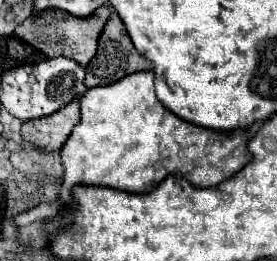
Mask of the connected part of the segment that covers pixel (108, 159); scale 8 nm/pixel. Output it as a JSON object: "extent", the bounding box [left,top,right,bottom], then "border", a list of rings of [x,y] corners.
{"extent":[47,73,249,219],"border":[[[133,73],[123,77],[121,81],[105,87],[91,87],[81,97],[81,121],[69,135],[67,143],[61,147],[63,161],[63,187],[59,197],[47,203],[47,219],[55,217],[67,203],[71,203],[75,185],[99,185],[99,187],[115,187],[127,193],[147,193],[155,189],[167,175],[181,175],[193,187],[209,187],[219,185],[225,179],[233,177],[243,165],[249,161],[247,153],[247,135],[245,131],[235,131],[233,135],[223,135],[205,127],[195,127],[173,115],[165,109],[153,91],[153,73]]]}

